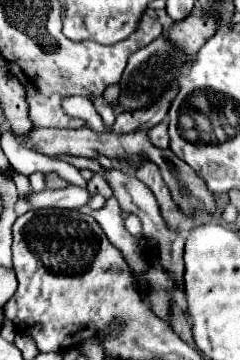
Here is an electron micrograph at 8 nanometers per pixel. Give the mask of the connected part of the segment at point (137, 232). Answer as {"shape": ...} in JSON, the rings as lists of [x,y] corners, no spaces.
{"shape":[[[129,214],[129,216],[127,217],[125,221],[125,228],[135,238],[140,239],[143,237],[142,224],[140,219],[136,215]]]}

